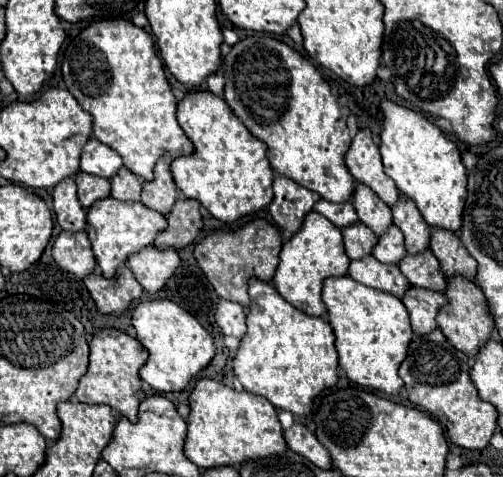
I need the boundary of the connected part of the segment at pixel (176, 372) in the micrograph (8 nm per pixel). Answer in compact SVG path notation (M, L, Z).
M141 300L133 308L131 324L137 332L137 340L147 348L149 358L141 368L141 378L153 390L159 392L173 392L185 390L189 380L201 372L215 354L211 334L179 304L173 300Z

